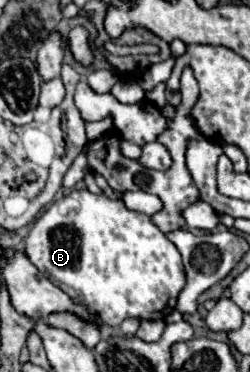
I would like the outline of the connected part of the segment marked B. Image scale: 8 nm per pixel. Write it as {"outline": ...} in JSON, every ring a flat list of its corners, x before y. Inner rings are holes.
{"outline":[[72,190,68,196,46,208,26,236,26,256,32,256,32,264,52,284,58,284,58,288,62,288,68,296,82,300,88,308,94,308,100,320,112,328,118,328,126,318,164,320,176,308,178,292,182,290,182,284,186,284,178,250,166,234,152,224,150,216,132,212,122,206,120,200,110,200,88,190]]}

